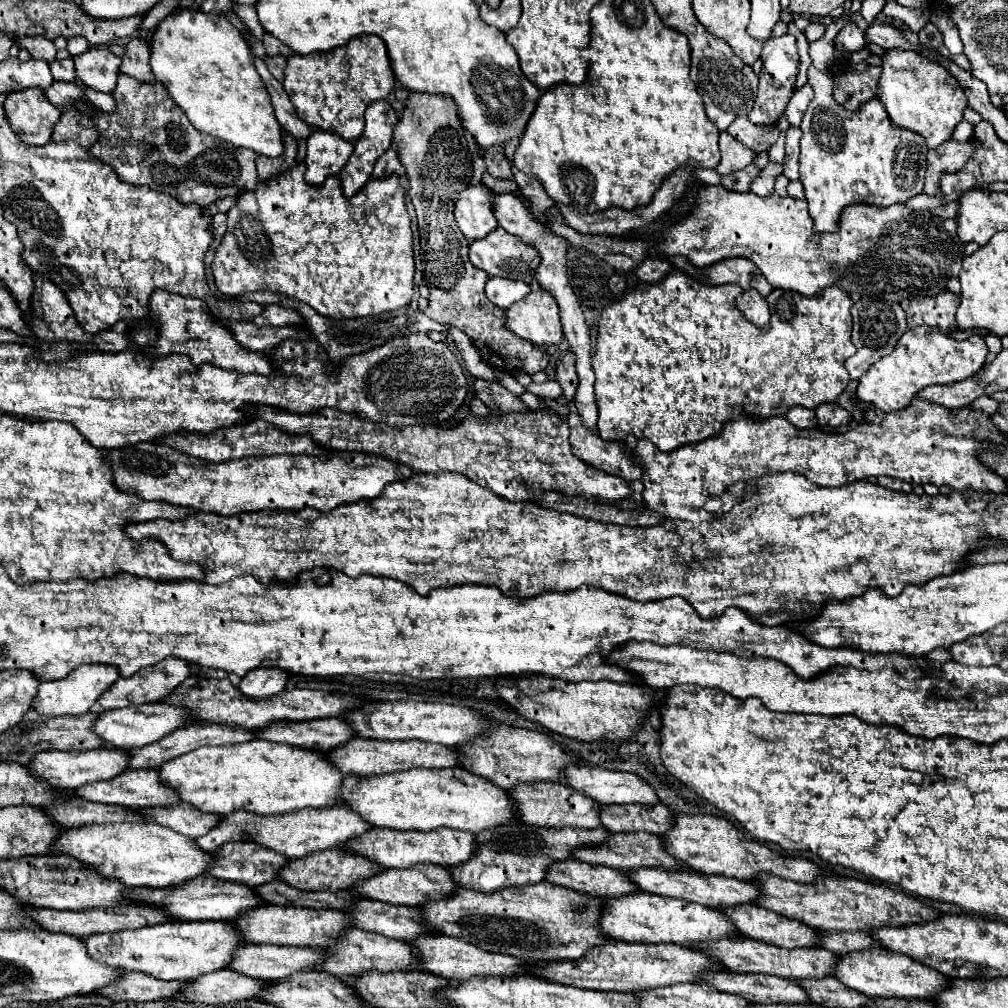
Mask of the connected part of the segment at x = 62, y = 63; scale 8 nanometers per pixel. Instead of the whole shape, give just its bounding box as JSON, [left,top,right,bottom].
[49,58,75,82]

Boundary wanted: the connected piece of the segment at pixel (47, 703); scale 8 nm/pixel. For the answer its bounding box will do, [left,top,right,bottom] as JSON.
[33,664,119,716]

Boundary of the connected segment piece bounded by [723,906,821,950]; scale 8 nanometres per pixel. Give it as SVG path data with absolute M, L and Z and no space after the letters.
M737 906L735 910L723 910L723 914L735 918L735 926L749 938L777 948L817 948L821 940L821 934L815 928L761 906Z

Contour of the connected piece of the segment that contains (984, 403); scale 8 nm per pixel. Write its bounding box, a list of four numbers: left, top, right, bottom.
[969,395,999,414]

